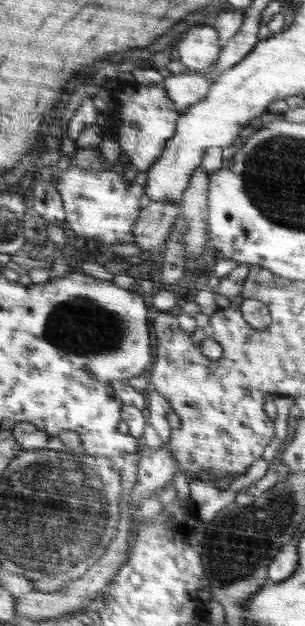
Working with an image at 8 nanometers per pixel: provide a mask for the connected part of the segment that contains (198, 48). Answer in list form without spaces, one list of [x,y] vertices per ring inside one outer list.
[[[208,20],[182,36],[176,54],[180,57],[182,65],[186,66],[188,72],[210,73],[222,49],[220,36],[214,26]]]

